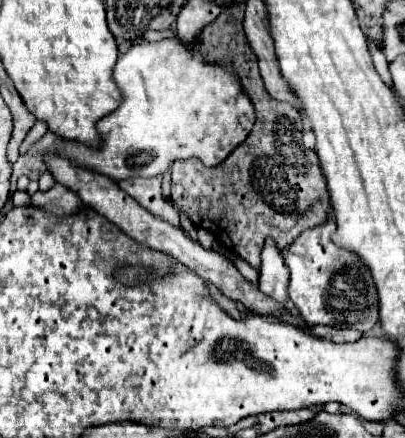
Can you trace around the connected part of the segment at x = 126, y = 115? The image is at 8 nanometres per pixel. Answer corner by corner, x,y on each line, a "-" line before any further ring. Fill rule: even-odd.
177,37
155,43
133,43
129,51
117,59
113,77
123,93
123,103
119,105
119,109
115,109
97,123
97,131
103,137
101,149
89,149
87,145
81,145
77,141
63,141
59,153
115,181
129,177
155,177
165,173
171,167
171,163
191,157
205,163
205,167
215,167
237,145
243,143
243,139
249,135
255,123
255,109
249,97
243,93
239,77
235,77
235,69
207,65
203,57
193,57
191,49

